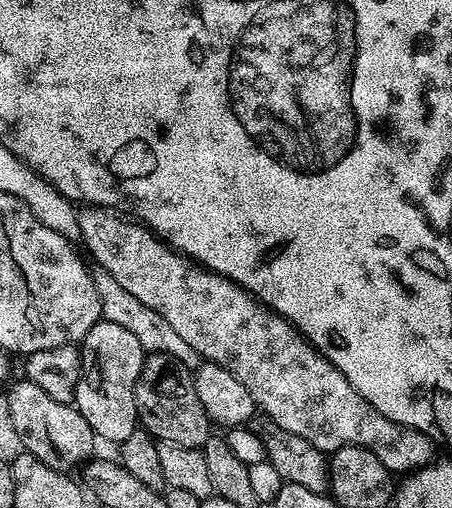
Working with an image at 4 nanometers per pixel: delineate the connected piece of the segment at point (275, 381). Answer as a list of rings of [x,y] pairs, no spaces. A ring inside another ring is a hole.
[[[83,205],[78,210],[80,242],[90,249],[91,256],[98,261],[97,265],[106,270],[108,276],[120,284],[120,288],[125,288],[131,296],[136,296],[136,300],[152,308],[152,312],[164,316],[168,325],[198,353],[199,359],[220,364],[224,372],[240,380],[240,384],[248,388],[255,407],[265,417],[280,424],[284,432],[304,436],[308,444],[323,452],[333,452],[345,446],[368,448],[368,452],[372,452],[372,456],[376,456],[380,464],[384,464],[391,472],[413,472],[435,461],[436,443],[427,434],[396,424],[388,420],[388,416],[376,412],[376,408],[372,408],[372,404],[368,404],[364,396],[360,396],[360,392],[348,384],[346,377],[311,342],[294,342],[295,335],[287,329],[285,318],[279,318],[269,306],[263,306],[253,294],[237,286],[231,278],[207,270],[194,259],[167,246],[149,226],[137,220],[122,222],[122,218],[121,213],[109,208]]]

